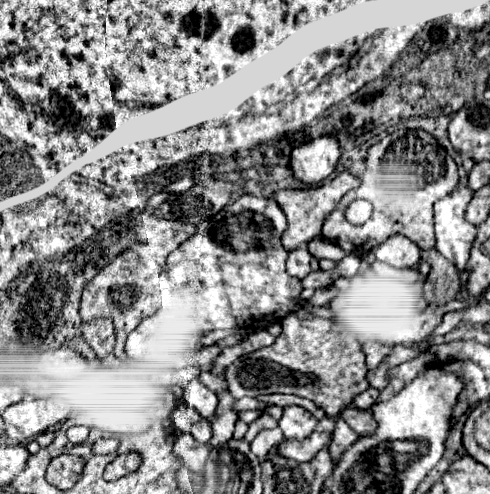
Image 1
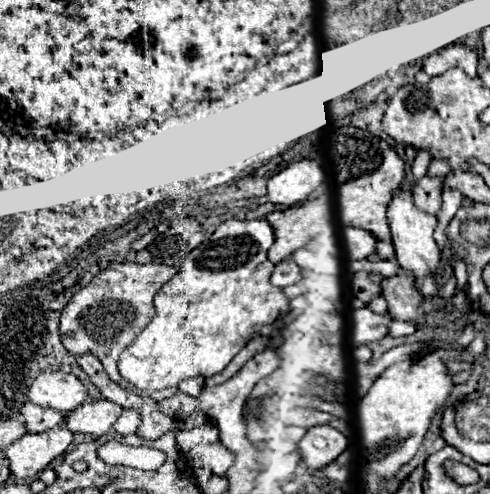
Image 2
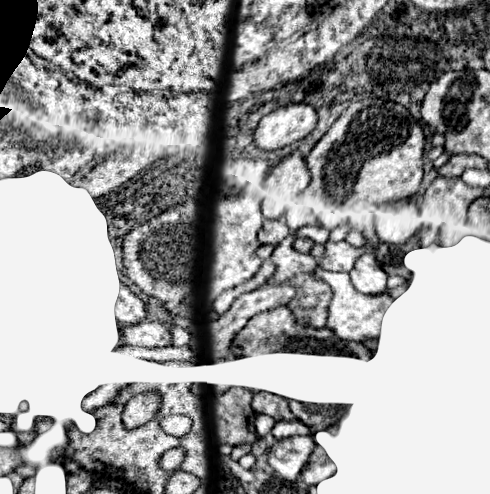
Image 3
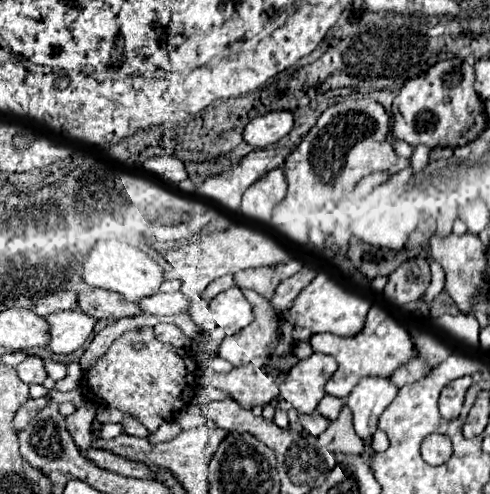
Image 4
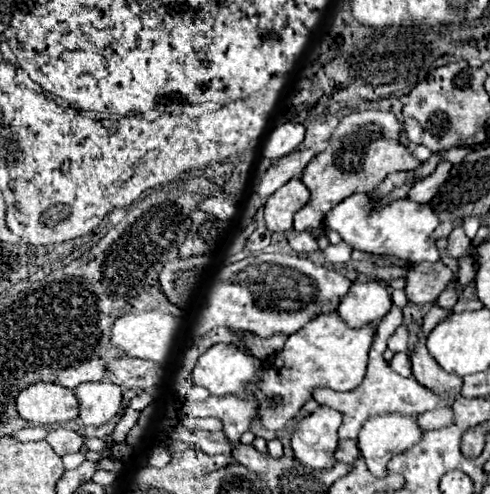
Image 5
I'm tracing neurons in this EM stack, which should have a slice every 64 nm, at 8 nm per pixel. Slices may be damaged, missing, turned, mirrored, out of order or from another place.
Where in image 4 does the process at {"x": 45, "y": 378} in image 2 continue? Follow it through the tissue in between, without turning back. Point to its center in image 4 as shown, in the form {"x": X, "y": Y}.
{"x": 125, "y": 270}

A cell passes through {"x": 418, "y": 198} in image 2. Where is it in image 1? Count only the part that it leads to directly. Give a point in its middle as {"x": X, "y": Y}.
{"x": 479, "y": 209}

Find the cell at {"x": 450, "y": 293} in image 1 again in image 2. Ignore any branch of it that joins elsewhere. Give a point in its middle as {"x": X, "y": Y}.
{"x": 406, "y": 301}

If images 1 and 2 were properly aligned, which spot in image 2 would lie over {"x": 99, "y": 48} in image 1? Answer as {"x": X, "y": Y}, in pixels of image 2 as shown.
{"x": 40, "y": 49}

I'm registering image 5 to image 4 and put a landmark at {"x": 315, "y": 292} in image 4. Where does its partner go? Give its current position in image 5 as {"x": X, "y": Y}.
{"x": 305, "y": 345}

